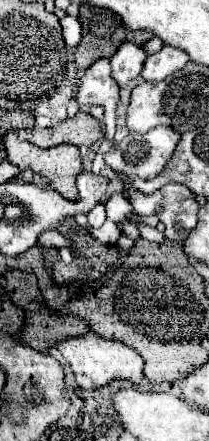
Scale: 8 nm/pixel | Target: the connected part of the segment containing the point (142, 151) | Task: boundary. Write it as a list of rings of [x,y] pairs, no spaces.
[[[156,126],[154,130],[146,132],[146,134],[128,134],[122,142],[114,144],[106,154],[104,154],[104,160],[106,164],[114,170],[114,172],[120,172],[120,174],[126,174],[126,176],[132,176],[130,180],[134,178],[154,178],[168,162],[168,158],[172,156],[176,144],[180,140],[180,134],[174,132],[172,128],[168,126]]]

